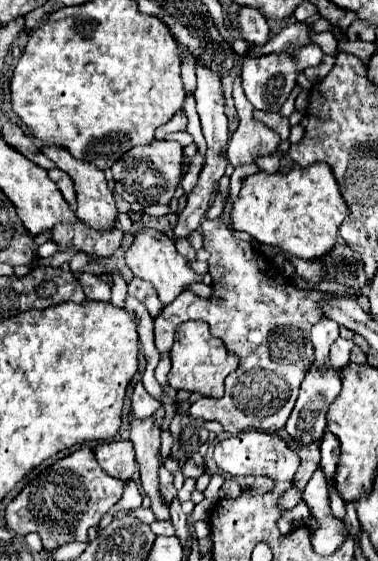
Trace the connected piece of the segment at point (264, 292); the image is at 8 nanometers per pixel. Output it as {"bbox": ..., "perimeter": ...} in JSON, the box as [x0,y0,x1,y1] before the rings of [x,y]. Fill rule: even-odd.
{"bbox":[155,219,327,435],"perimeter":[[[205,219],[201,227],[205,249],[209,251],[209,275],[213,277],[211,297],[203,299],[185,290],[165,306],[155,319],[155,345],[159,353],[170,351],[174,329],[185,321],[205,321],[211,335],[219,337],[239,357],[239,367],[225,379],[225,395],[221,399],[201,397],[201,403],[191,403],[189,415],[219,421],[233,435],[249,429],[277,431],[287,423],[303,375],[315,361],[311,327],[325,317],[321,303],[327,293],[295,289],[251,243],[237,241],[221,219]]]}

